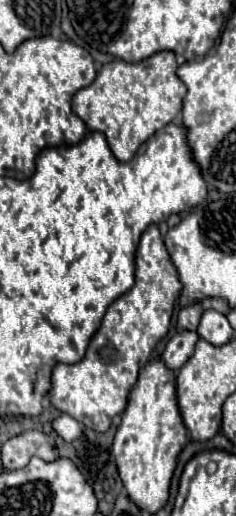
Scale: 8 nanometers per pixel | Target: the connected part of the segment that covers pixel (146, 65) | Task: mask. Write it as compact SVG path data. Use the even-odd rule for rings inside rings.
M172 51L154 53L138 63L114 59L98 71L96 79L88 87L74 95L72 109L90 131L100 131L106 135L118 161L130 161L146 139L166 127L182 111L186 85L178 79L176 67L178 65Z

